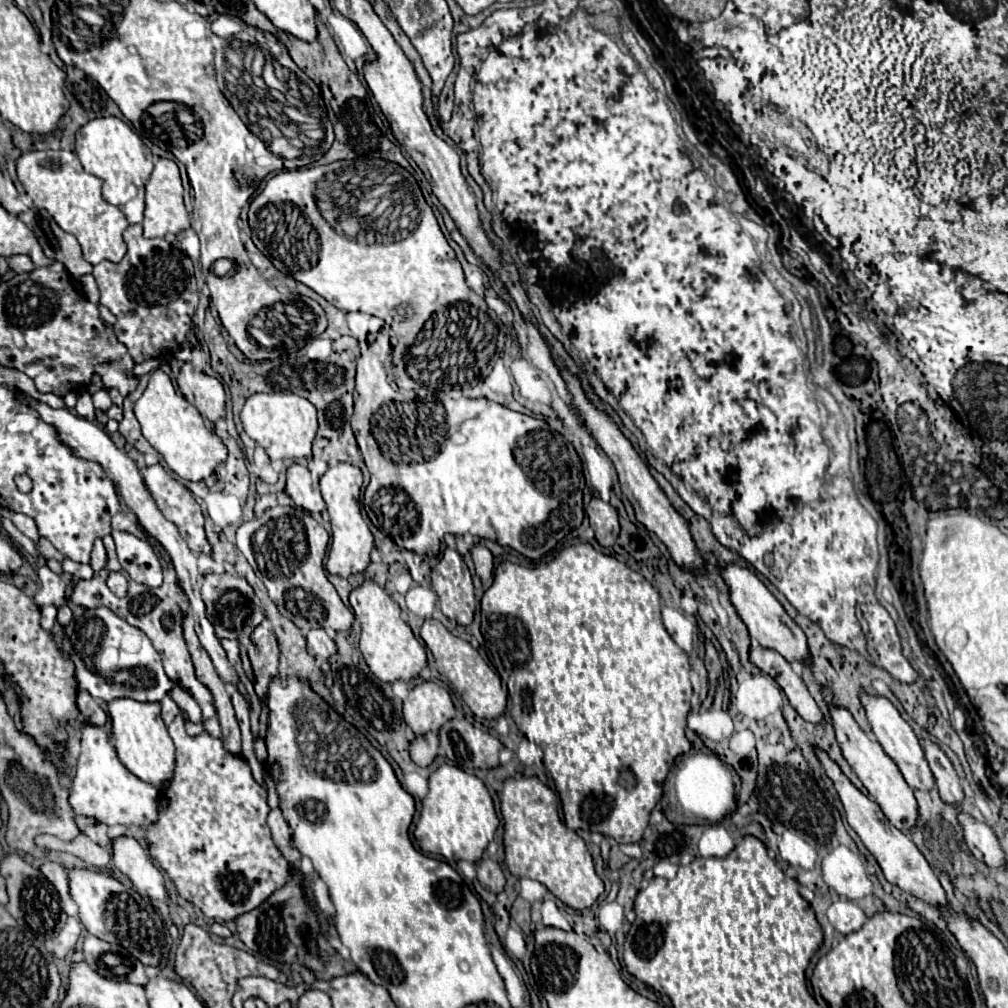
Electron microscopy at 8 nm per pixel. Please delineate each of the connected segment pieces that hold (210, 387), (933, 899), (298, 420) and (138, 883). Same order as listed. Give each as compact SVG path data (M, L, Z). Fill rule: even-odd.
M184 363L176 381L182 395L200 411L208 423L216 425L216 421L226 415L226 393L216 377L198 373L190 363Z
M812 745L812 751L816 755L816 759L820 761L820 767L822 771L826 773L826 777L834 783L834 789L838 791L838 797L844 805L844 813L846 813L846 821L848 825L856 831L856 835L860 837L860 841L864 843L864 847L874 855L874 859L878 861L884 877L888 883L892 885L898 885L902 891L906 893L912 893L914 897L926 901L928 905L932 907L942 907L942 905L948 905L948 899L946 899L946 893L938 881L938 877L932 873L928 861L924 859L924 855L916 849L916 845L912 843L912 839L902 833L900 829L896 829L894 825L890 825L890 821L884 817L880 805L876 805L876 801L872 801L870 797L866 797L862 791L858 791L850 779L842 773L842 769L828 757L826 751L822 751L820 747Z
M254 393L244 403L242 425L248 437L264 447L272 461L302 459L310 455L310 447L318 429L316 407L308 399L294 393Z
M118 837L112 845L116 867L134 883L140 895L148 895L152 901L166 901L164 877L150 861L148 853L132 837Z

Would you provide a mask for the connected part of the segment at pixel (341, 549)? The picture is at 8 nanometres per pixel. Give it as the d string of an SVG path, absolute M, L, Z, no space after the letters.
M330 463L328 471L320 477L320 491L326 501L326 511L332 527L332 545L328 551L326 569L338 577L350 577L362 573L370 563L370 551L374 537L361 515L361 501L358 501L362 487L362 471L350 463Z

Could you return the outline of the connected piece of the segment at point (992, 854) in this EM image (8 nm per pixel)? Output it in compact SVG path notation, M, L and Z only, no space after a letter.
M958 813L958 823L964 833L964 841L970 853L990 867L1004 865L1004 851L998 845L994 831L986 823L978 823L968 813Z

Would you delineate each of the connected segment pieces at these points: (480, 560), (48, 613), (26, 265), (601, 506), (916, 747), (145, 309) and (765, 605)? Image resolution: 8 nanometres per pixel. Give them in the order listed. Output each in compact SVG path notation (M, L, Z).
M476 543L472 547L472 561L474 561L474 567L476 567L476 575L482 579L482 581L488 581L492 577L492 569L494 569L494 559L492 559L492 553Z
M50 605L50 606L44 606L40 608L41 612L41 619L40 619L40 625L41 627L46 630L50 631L56 622L57 618L57 608Z
M14 255L14 257L8 259L8 265L10 265L16 273L30 273L32 269L36 269L34 263L32 263L32 259L30 259L28 255Z
M594 497L588 507L586 507L586 515L590 519L590 527L596 533L596 541L602 547L610 547L614 545L614 541L618 539L618 513L610 503L604 503L602 499Z
M860 689L860 703L866 709L866 717L870 721L872 733L876 735L876 739L882 745L882 749L886 751L886 755L890 759L894 759L894 763L898 765L898 769L904 775L906 783L912 789L922 789L922 791L932 789L934 787L934 777L932 777L932 771L928 769L928 763L924 761L924 753L922 753L920 743L918 743L918 737L914 735L912 727L902 719L902 715L898 713L898 709L886 697L872 695L872 693L864 691L864 689Z
M130 225L124 231L124 241L128 253L112 271L108 267L94 267L92 275L100 287L100 305L108 307L116 317L116 337L128 347L136 363L172 355L184 343L198 307L192 261L166 239L142 237L142 225Z
M726 563L722 569L722 579L728 585L730 601L736 607L740 619L750 631L750 637L758 641L762 647L778 651L786 661L806 661L808 657L808 643L802 633L802 629L790 619L790 615L784 611L784 607L778 603L778 599L766 589L766 585L756 577L754 571L740 567L736 563Z

